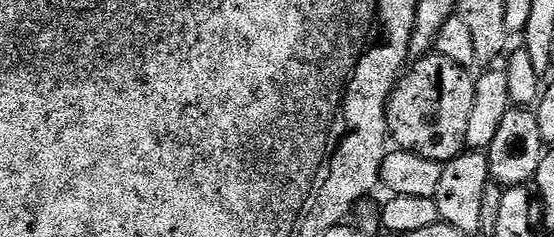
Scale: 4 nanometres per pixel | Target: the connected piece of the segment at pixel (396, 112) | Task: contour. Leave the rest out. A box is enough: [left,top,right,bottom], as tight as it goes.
[385,53,475,165]

